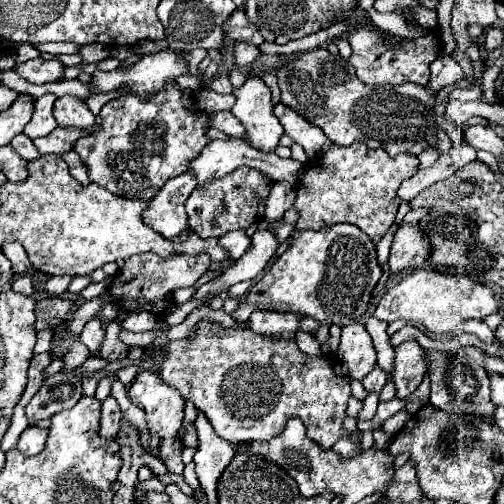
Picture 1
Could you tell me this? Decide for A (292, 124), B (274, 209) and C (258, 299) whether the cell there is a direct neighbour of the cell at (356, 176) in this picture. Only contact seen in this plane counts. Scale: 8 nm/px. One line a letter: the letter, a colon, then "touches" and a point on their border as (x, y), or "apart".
A: touches (321, 153)
B: touches (295, 196)
C: touches (337, 223)

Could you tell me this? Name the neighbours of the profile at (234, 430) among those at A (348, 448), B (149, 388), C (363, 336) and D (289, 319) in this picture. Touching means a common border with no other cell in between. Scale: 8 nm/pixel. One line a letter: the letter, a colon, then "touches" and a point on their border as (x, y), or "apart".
A: touches (345, 438)
B: touches (163, 379)
C: touches (342, 364)
D: touches (270, 335)

